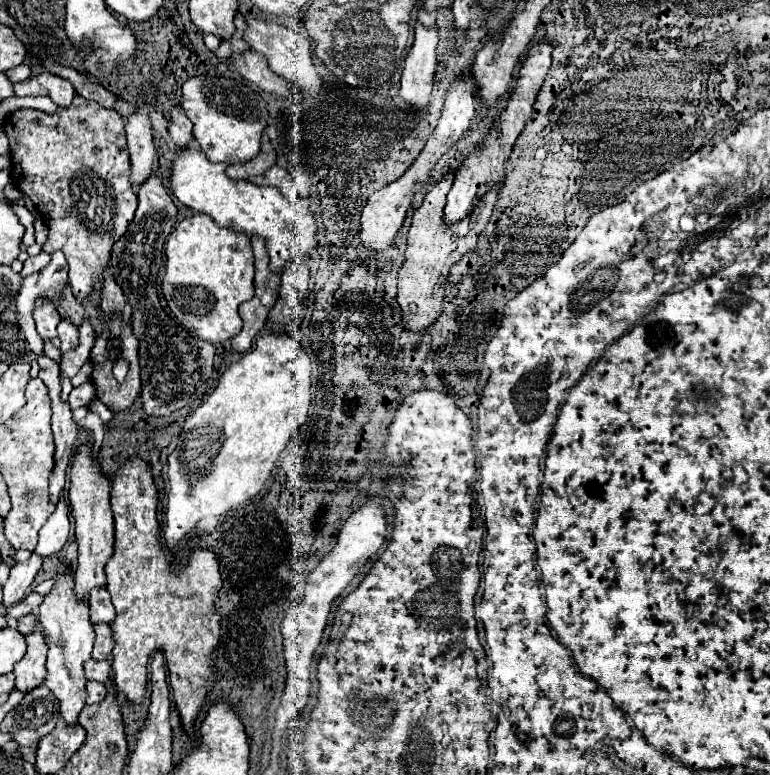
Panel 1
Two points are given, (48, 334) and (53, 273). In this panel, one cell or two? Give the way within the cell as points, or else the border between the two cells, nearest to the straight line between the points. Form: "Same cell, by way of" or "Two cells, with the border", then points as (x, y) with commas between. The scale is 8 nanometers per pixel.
Two cells, with the border (43, 340), (36, 330), (33, 313), (35, 313), (37, 301), (41, 299), (48, 299), (55, 303)

